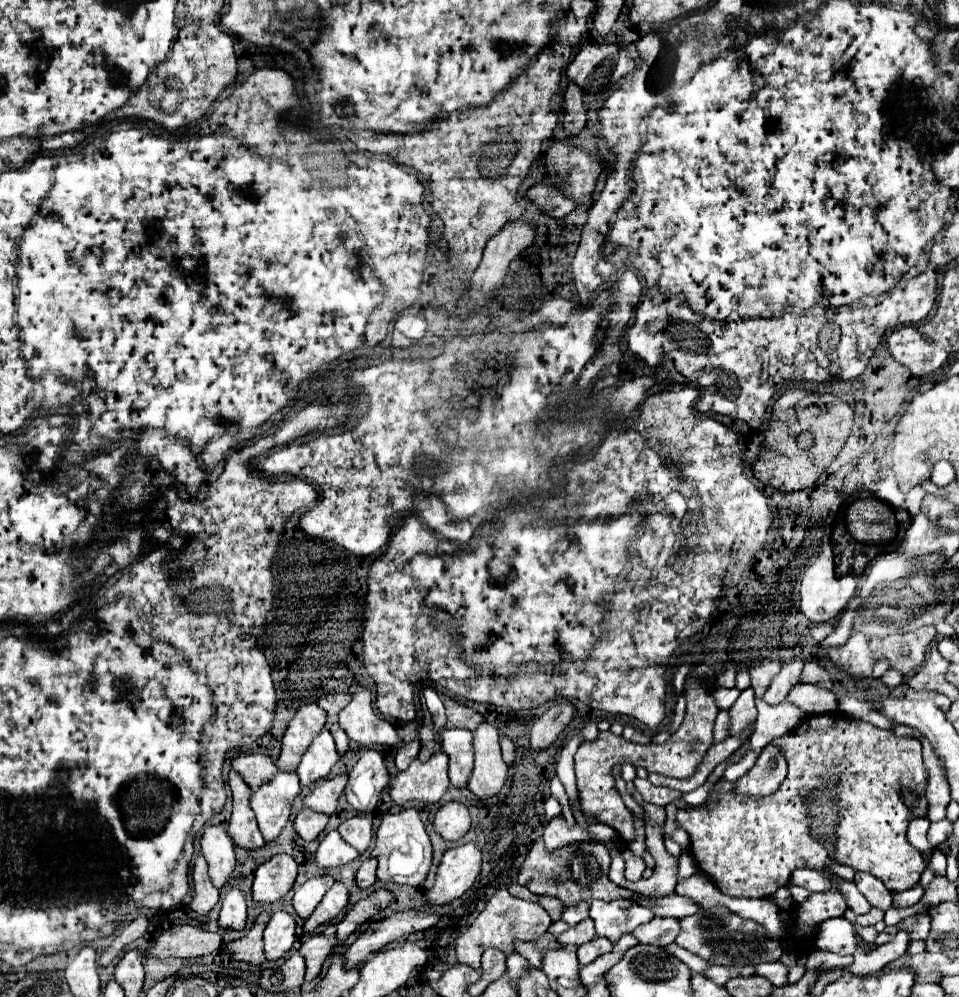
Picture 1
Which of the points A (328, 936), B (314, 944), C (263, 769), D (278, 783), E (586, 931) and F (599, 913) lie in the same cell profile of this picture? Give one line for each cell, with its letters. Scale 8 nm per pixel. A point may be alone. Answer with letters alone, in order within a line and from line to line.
A B
C
D
E
F

